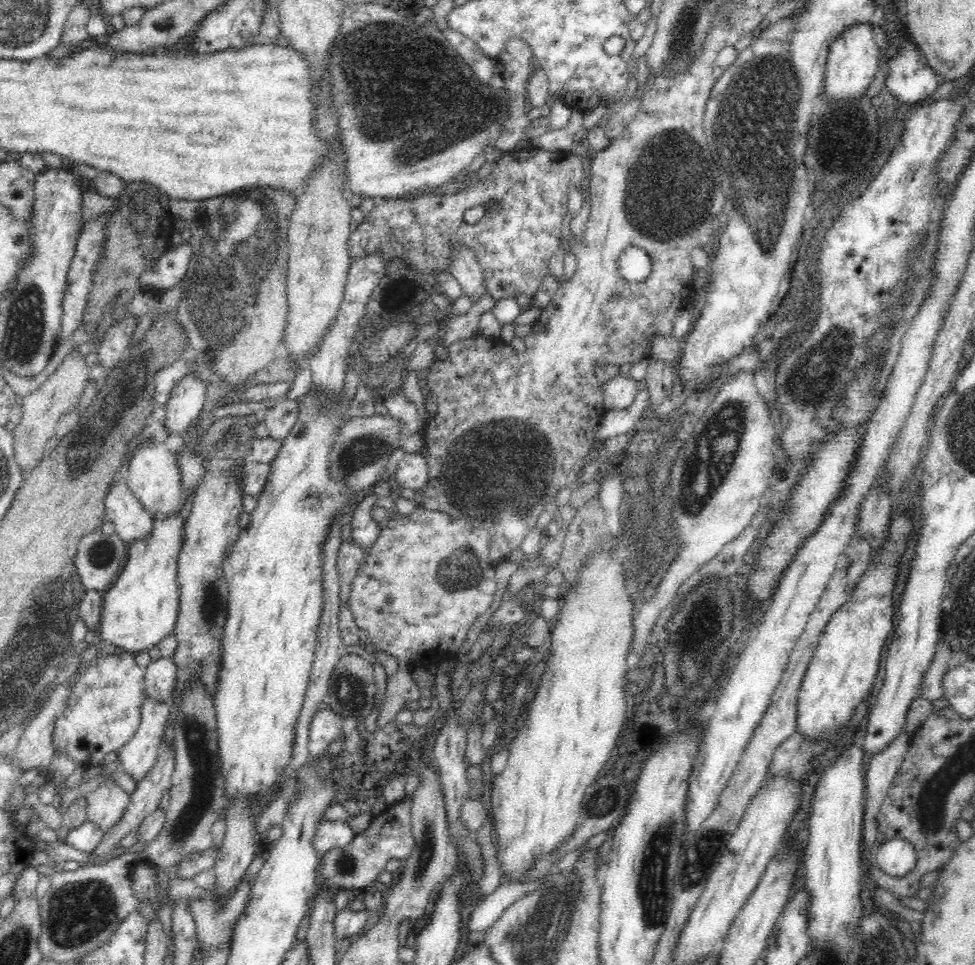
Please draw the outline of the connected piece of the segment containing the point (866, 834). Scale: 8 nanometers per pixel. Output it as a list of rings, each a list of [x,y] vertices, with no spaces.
[[[902,731],[884,750],[872,756],[866,769],[863,841],[860,850],[872,846],[878,834],[877,814],[890,785],[906,756],[911,735]]]

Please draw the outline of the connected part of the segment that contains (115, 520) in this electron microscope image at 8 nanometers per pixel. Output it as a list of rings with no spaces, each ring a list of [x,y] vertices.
[[[123,479],[110,486],[105,500],[105,521],[114,524],[115,534],[127,545],[146,540],[154,530],[153,515],[138,501]]]

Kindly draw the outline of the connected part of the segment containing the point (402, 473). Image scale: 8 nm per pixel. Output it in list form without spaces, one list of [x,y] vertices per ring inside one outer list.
[[[405,452],[391,480],[415,492],[425,491],[429,482],[427,460],[419,453]]]

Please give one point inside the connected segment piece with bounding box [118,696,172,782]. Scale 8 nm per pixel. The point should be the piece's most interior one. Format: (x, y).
(138, 755)

